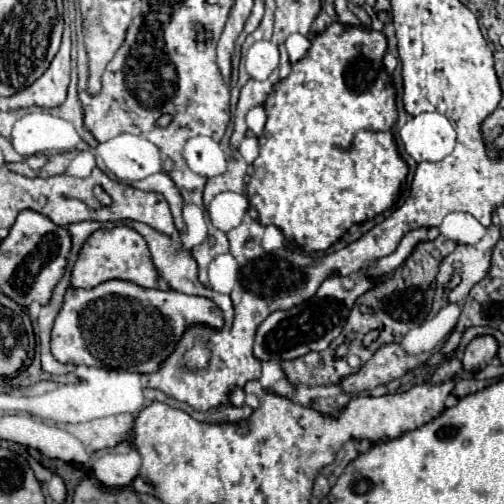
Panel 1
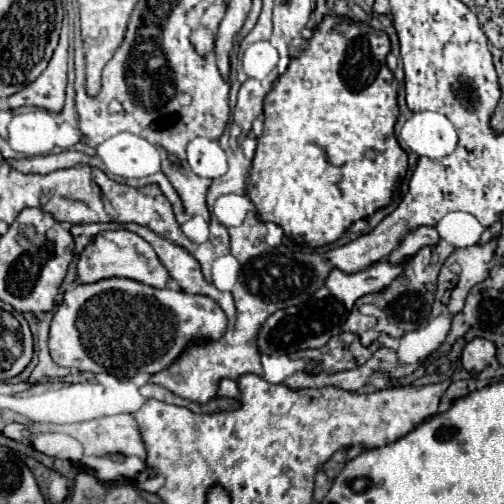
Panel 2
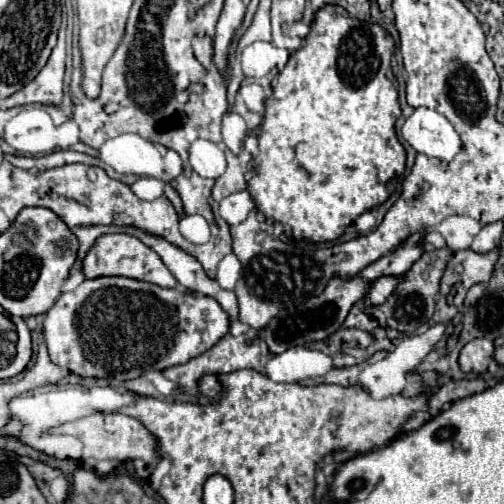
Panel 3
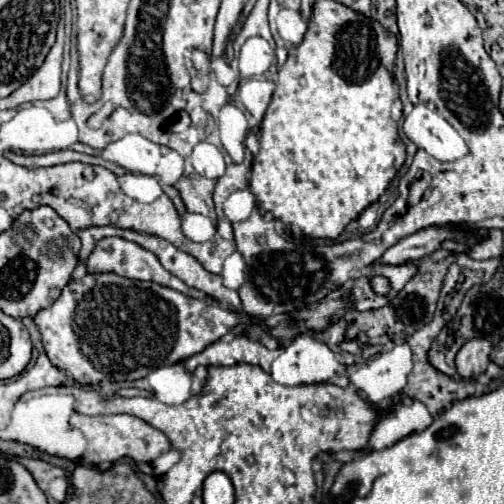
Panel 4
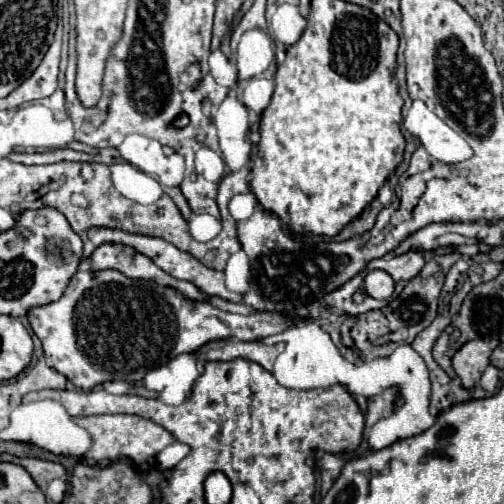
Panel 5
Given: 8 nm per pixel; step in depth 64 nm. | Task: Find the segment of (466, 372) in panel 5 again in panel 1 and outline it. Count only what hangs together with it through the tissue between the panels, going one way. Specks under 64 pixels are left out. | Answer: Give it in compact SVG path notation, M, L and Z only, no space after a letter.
M478 336L474 338L466 350L461 360L463 370L466 372L478 372L482 370L498 352L498 342L492 336Z

